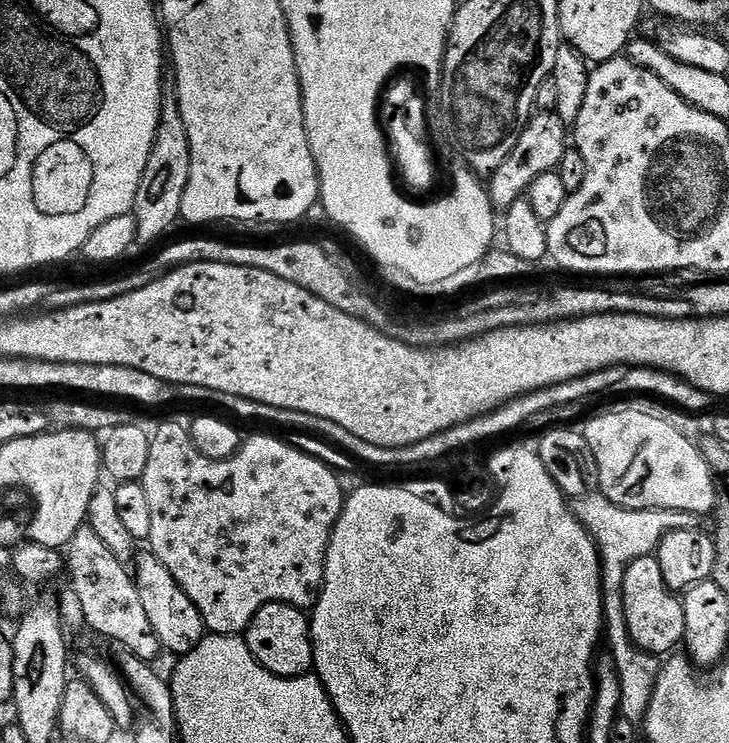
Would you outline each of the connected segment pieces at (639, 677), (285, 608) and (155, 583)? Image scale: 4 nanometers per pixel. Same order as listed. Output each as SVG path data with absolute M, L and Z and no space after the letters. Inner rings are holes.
M599 492L575 499L570 510L576 520L596 541L600 553L604 634L606 644L608 640L610 646L610 659L619 678L619 717L638 726L643 723L649 710L650 698L653 697L662 662L659 657L641 651L629 636L629 627L626 626L625 602L622 600L622 582L625 581L626 570L638 558L653 555L665 533L676 532L678 529L703 531L707 527L705 524L708 523L708 518L696 514L694 511L630 511L610 502Z
M292 604L262 606L262 610L258 610L258 614L254 614L248 624L246 639L257 665L279 679L295 680L296 677L309 675L313 671L312 633L305 609L296 608Z
M150 550L137 551L134 557L134 579L138 590L138 599L150 617L150 626L154 626L154 634L158 634L161 649L176 652L177 657L185 656L192 652L206 635L204 619L198 614L198 606L190 602L190 598L174 582L174 574L162 566L162 562Z

